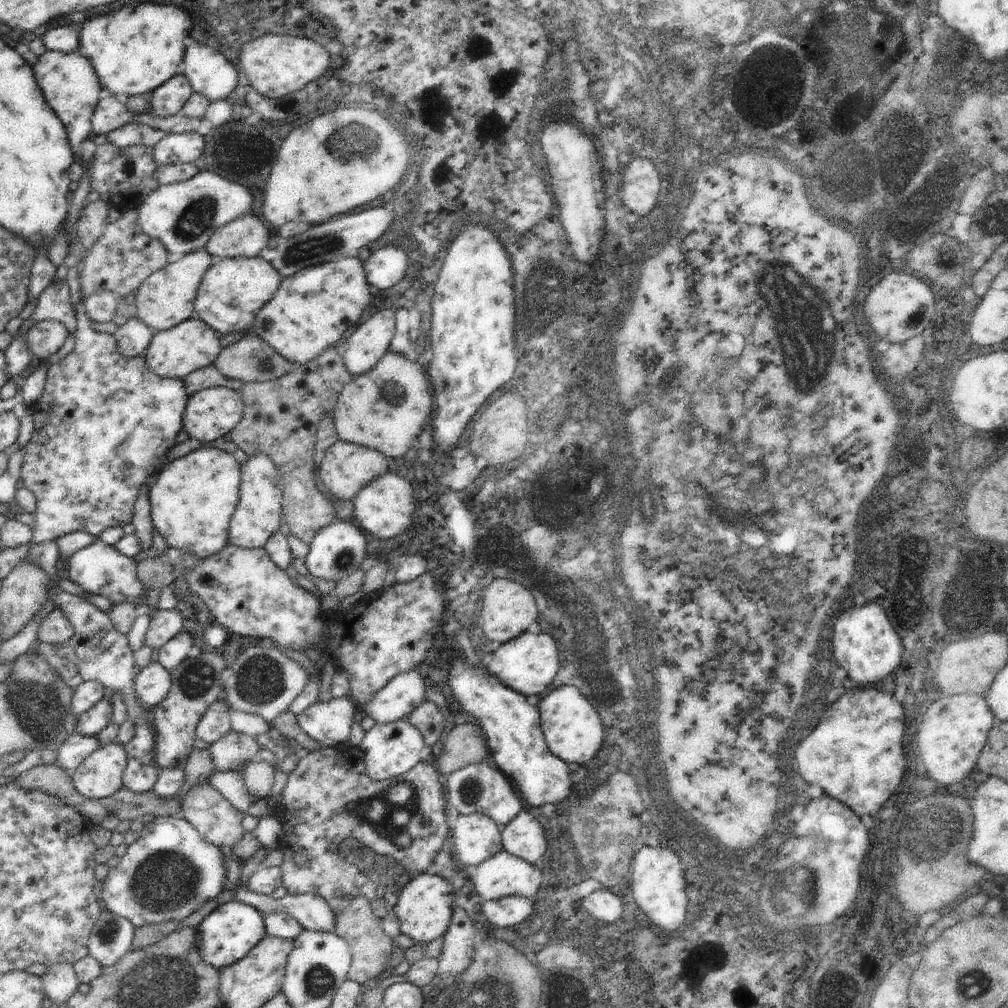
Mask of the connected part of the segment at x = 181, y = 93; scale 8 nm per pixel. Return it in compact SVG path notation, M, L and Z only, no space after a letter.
M176 74L161 87L154 90L151 98L150 117L168 118L180 112L194 92L191 82L184 74Z

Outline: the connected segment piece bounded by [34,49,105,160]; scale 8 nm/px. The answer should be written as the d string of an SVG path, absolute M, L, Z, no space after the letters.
M79 49L69 53L47 50L42 56L39 56L34 65L34 74L36 74L36 82L40 84L40 88L44 92L46 102L64 125L74 157L77 160L80 144L88 138L88 134L92 131L91 118L93 112L97 107L100 96L105 93L94 65Z

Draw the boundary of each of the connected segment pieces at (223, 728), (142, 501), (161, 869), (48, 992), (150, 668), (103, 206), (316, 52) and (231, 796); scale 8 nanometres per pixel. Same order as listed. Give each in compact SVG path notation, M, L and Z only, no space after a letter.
M223 698L216 700L202 716L195 731L196 739L212 745L226 736L231 730L230 711Z
M159 474L150 476L148 484L144 484L140 492L138 492L138 498L136 498L136 504L134 504L134 515L132 516L131 524L136 528L136 536L140 540L141 551L148 550L153 546L154 528L151 520L151 510L149 506L149 492L157 481Z
M177 816L156 817L152 823L144 827L136 842L128 846L128 850L126 850L124 856L121 857L120 863L115 868L111 868L110 872L108 872L108 876L106 876L106 880L104 880L104 892L102 892L102 895L104 902L106 902L106 909L109 912L116 914L118 917L127 919L138 929L148 924L168 922L168 920L183 921L185 918L188 918L192 912L196 912L198 908L202 908L206 902L218 898L220 893L224 891L224 884L226 884L226 866L224 866L224 857L218 846L215 846L212 842L208 842L208 840L204 840L202 834L200 834L188 820L178 818Z
M52 962L48 970L40 976L44 984L44 994L52 1004L71 1003L78 996L79 981L74 972L74 964L68 962Z
M152 661L146 668L138 670L135 678L135 690L138 699L144 706L156 707L170 692L172 685L171 672L158 662Z
M98 200L88 203L82 209L81 215L75 224L75 236L80 238L86 252L104 234L105 226L108 224L106 217L110 207L104 201Z
M268 34L248 42L238 57L240 70L244 70L250 88L271 99L281 99L287 94L302 90L312 80L318 80L328 72L330 56L319 42L289 34Z
M244 769L213 770L208 778L210 786L216 788L236 810L244 814L254 804L252 794L244 786Z

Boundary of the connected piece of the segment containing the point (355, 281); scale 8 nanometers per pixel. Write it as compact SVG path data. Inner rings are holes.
M358 257L306 267L283 280L272 300L258 312L251 331L297 365L315 360L359 322L374 300L368 288L364 265Z

